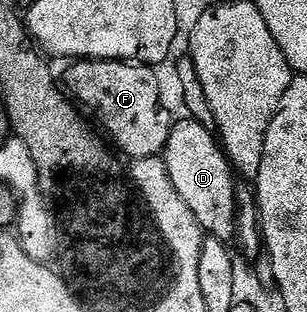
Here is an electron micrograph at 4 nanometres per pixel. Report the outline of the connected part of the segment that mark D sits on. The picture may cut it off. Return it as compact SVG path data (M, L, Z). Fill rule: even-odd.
M190 118L185 122L173 125L168 143L164 145L162 157L166 172L178 192L178 196L182 196L186 208L190 208L190 212L194 212L194 220L198 220L200 229L204 231L205 235L231 243L236 236L236 187L238 182L237 179L232 179L234 166L229 161L224 147L218 141L217 135L196 122L195 119Z

